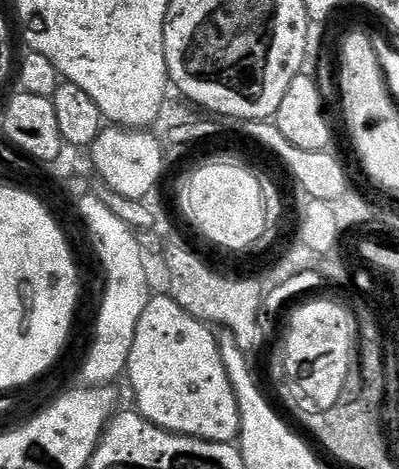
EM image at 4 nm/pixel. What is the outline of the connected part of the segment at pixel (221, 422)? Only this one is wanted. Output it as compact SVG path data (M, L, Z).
M171 295L153 296L137 320L126 380L132 384L132 393L136 396L135 408L152 425L184 437L232 443L240 436L240 408L220 354L217 334L211 332L215 333L205 322L191 317Z

